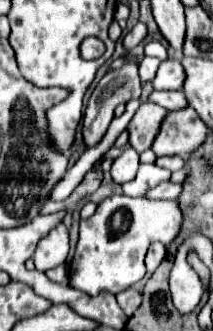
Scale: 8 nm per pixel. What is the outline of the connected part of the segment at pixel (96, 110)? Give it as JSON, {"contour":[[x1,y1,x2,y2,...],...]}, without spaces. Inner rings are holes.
{"contour":[[127,63,119,69,105,73,105,77,97,83,83,115,85,145,93,147,103,137,117,105,127,103,131,99,139,99,139,95,141,79,137,73,137,65]]}

